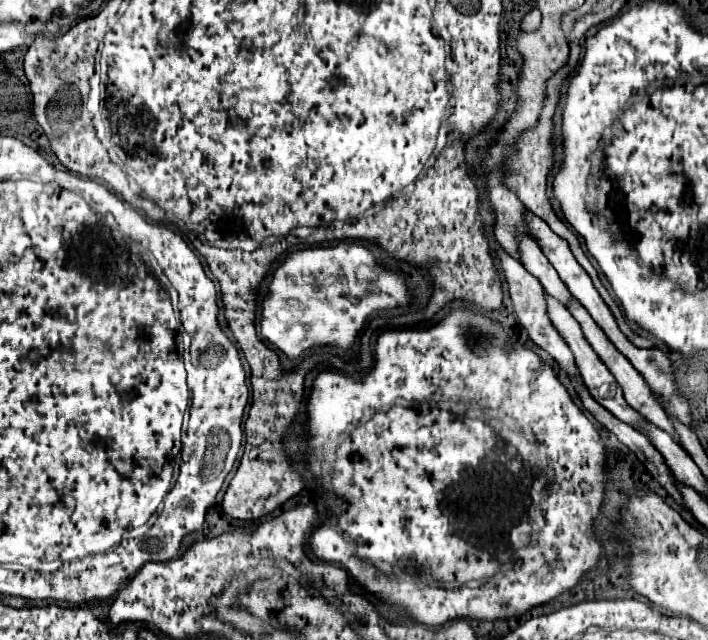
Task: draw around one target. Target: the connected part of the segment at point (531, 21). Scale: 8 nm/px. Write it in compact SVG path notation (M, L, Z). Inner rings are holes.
M528 12L522 20L522 30L524 32L536 32L540 28L540 24L542 24L540 12Z

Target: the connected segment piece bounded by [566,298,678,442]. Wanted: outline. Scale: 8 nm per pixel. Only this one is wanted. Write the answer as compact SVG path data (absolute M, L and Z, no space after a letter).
M572 298L572 302L568 302L566 308L568 308L568 312L578 320L578 324L582 326L582 332L584 332L588 344L592 346L592 350L596 350L596 354L600 356L600 360L606 364L606 368L612 372L612 376L616 378L616 382L618 382L620 388L624 390L624 398L626 398L626 402L628 402L634 410L638 410L646 420L650 420L650 422L656 424L658 428L666 430L666 432L678 442L678 436L676 436L676 432L674 432L674 428L672 428L672 422L668 420L668 416L666 416L666 412L660 408L660 404L652 398L652 392L650 392L648 384L644 382L642 374L636 374L636 370L632 370L632 364L630 364L630 362L628 362L628 360L616 350L616 346L612 346L612 342L608 342L608 336L604 334L604 330L600 330L600 328L596 326L596 322L592 322L592 316L588 314L588 310L584 310L584 306L580 306L580 302L576 302L576 300Z

